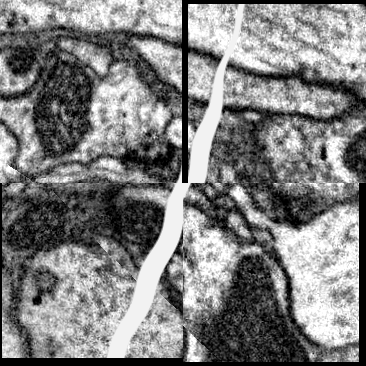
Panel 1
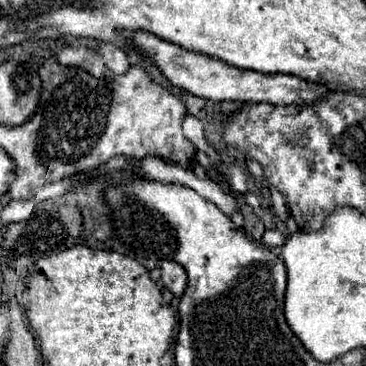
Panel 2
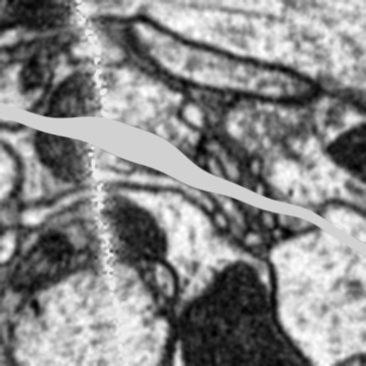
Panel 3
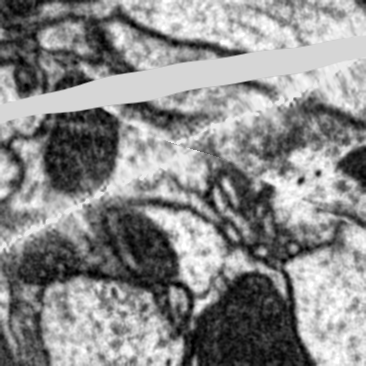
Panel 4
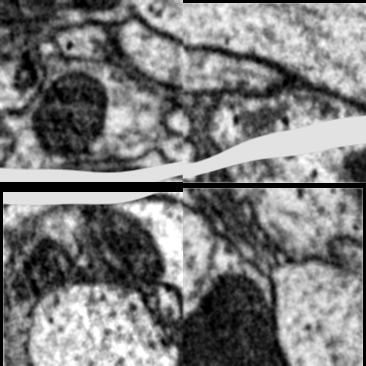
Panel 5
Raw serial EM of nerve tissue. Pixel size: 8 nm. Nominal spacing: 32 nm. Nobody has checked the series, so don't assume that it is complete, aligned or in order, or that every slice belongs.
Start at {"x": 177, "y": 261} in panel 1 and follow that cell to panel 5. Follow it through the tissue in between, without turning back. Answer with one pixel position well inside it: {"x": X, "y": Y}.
{"x": 169, "y": 301}

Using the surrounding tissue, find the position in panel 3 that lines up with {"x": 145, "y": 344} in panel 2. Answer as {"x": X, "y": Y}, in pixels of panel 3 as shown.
{"x": 139, "y": 354}

